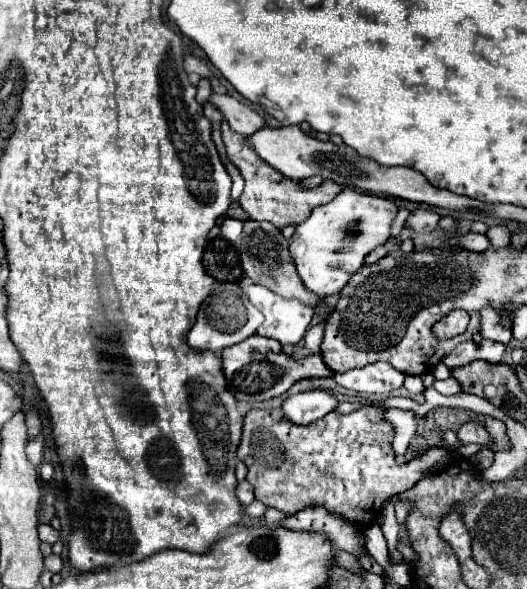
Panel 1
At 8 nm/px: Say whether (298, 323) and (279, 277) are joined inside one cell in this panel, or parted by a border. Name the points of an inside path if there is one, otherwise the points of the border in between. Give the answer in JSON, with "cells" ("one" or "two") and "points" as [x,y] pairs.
{"cells":"two","points":[[254,283],[267,287],[285,299],[297,299],[302,303],[316,305],[316,307]]}

